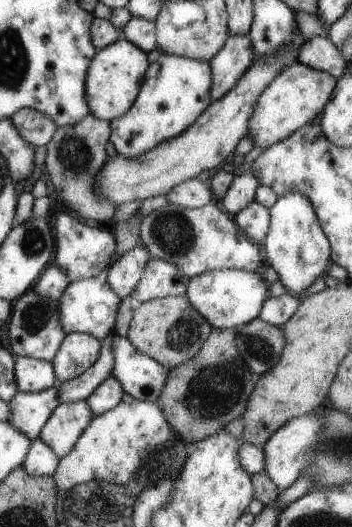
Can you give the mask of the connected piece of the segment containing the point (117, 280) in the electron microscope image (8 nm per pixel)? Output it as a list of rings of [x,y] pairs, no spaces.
[[[141,242],[111,265],[105,278],[121,299],[125,299],[134,291],[151,259],[149,249]]]

